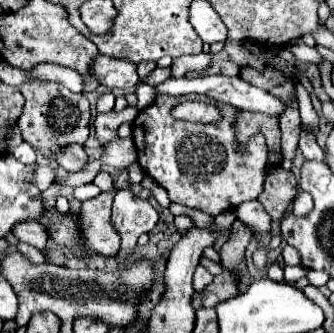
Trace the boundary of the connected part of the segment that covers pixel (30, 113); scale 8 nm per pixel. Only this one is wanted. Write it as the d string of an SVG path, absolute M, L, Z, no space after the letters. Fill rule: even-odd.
M25 80L19 90L25 96L25 106L23 106L23 114L19 118L19 128L23 132L23 140L33 144L37 148L39 154L53 158L57 148L69 142L77 142L83 144L91 132L91 110L89 110L89 102L87 98L77 98L77 94L73 96L63 96L61 86L57 82L49 82L49 80Z

